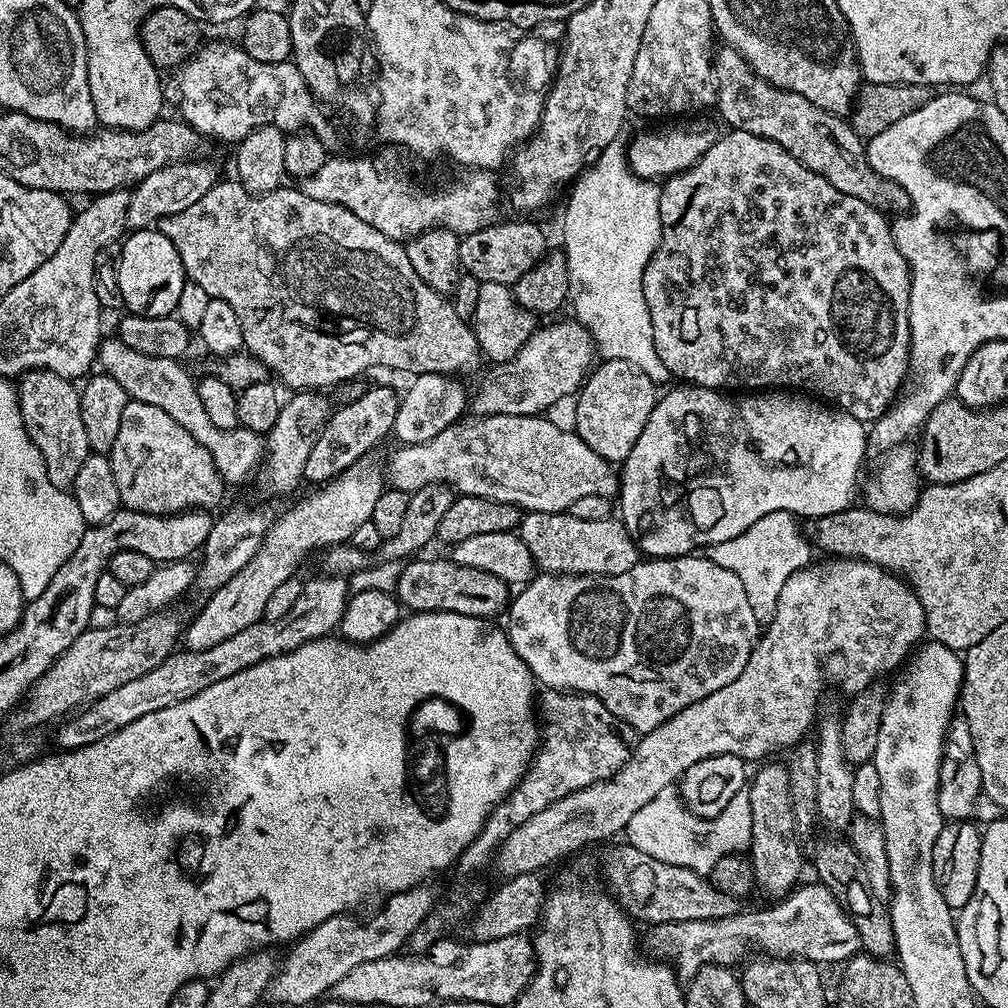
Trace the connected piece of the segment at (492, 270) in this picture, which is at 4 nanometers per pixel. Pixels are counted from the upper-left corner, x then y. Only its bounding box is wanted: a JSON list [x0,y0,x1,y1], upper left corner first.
[460,218,546,286]

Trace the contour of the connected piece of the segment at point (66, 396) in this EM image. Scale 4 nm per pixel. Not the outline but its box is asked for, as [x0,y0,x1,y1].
[18,372,90,489]

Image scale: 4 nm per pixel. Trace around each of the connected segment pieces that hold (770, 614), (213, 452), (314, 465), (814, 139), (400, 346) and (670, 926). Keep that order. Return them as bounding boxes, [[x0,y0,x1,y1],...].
[[706,512,814,622],[98,338,265,485],[303,387,400,486],[714,46,909,214],[158,178,482,390],[643,883,861,982]]

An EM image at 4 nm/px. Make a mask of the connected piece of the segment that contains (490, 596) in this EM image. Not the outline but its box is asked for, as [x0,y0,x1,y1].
[395,558,510,618]

